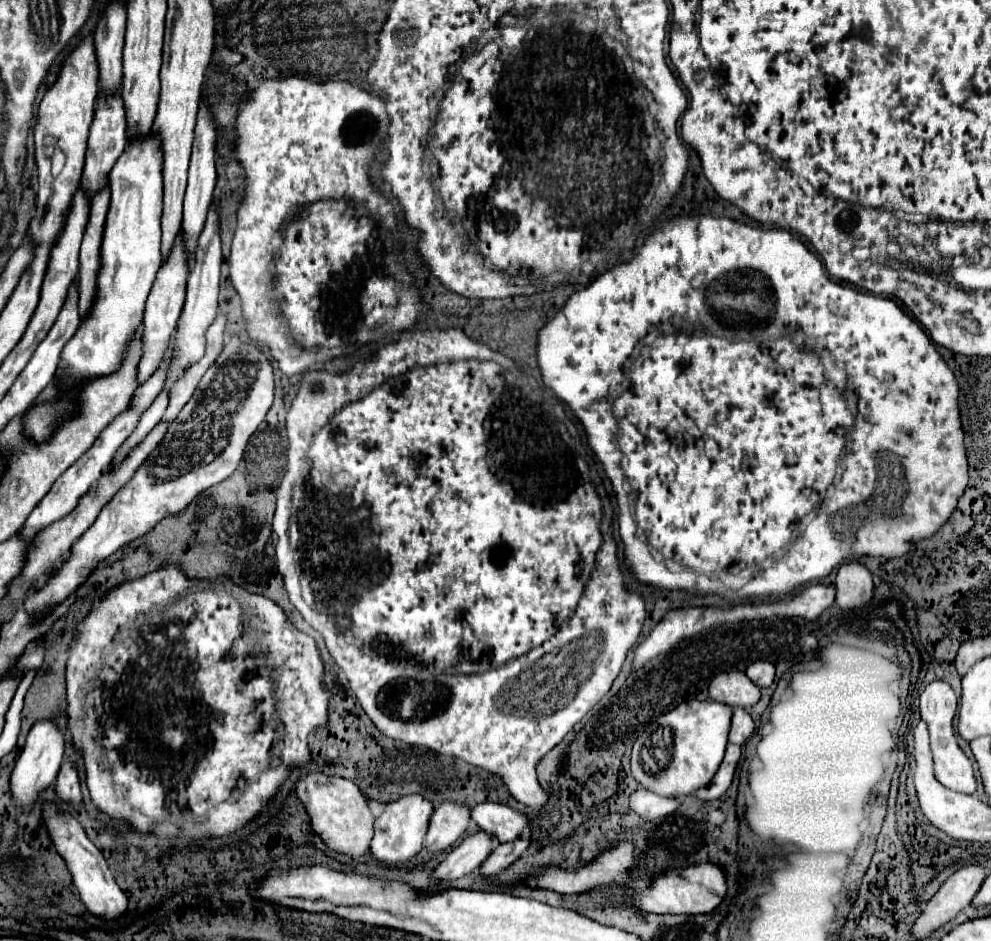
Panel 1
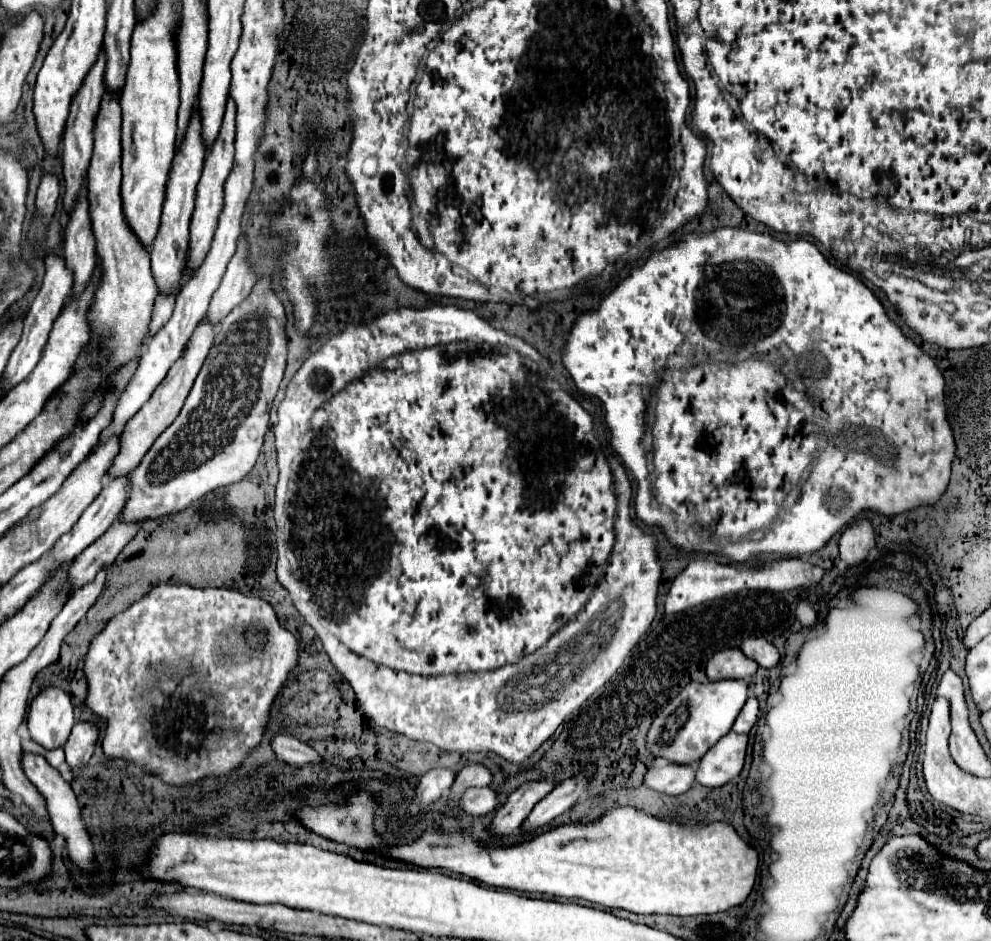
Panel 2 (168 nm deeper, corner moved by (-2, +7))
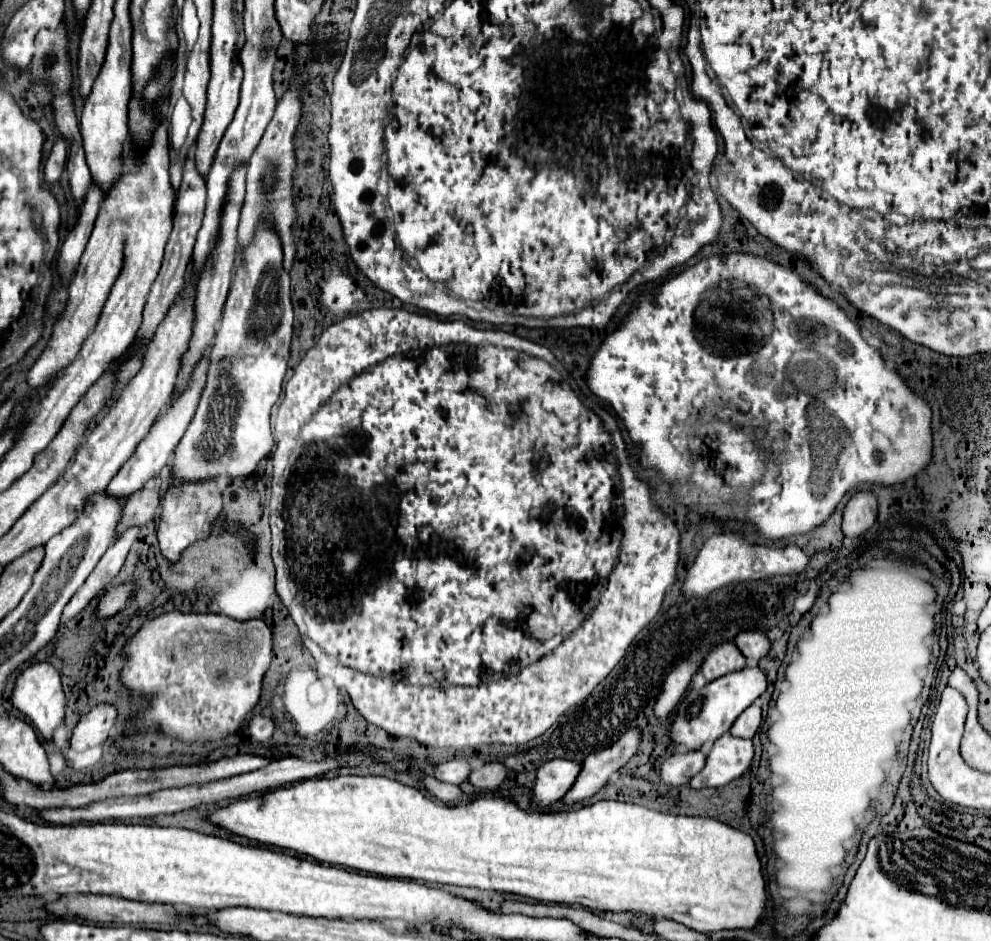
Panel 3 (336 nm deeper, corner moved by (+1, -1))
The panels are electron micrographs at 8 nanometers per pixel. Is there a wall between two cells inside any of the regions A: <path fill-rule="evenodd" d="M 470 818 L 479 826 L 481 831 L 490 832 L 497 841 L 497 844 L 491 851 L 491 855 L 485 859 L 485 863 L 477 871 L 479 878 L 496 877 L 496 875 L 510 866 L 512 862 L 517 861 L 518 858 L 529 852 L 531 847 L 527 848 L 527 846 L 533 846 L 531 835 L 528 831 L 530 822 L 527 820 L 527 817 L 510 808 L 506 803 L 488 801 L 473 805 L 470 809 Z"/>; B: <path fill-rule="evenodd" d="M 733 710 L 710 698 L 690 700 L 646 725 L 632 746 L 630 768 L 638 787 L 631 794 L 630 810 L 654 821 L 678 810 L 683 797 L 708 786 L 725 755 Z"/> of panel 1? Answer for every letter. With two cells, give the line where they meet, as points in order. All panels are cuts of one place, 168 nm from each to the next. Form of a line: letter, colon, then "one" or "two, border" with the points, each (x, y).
A: two, border (528, 831), (511, 841), (497, 843)
B: two, border (638, 785), (642, 784), (661, 796), (671, 796), (679, 799)

